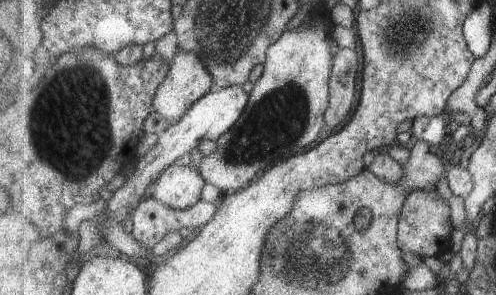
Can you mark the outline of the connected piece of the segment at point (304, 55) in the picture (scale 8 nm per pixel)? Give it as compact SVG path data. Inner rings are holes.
M319 18L308 26L300 26L286 30L279 41L267 50L264 69L261 77L254 83L250 100L243 115L229 132L217 141L217 149L213 154L203 157L199 171L206 183L215 184L224 193L238 192L254 182L262 173L271 169L275 164L305 151L313 145L326 125L326 111L330 104L330 77L334 64L331 53L330 27Z

